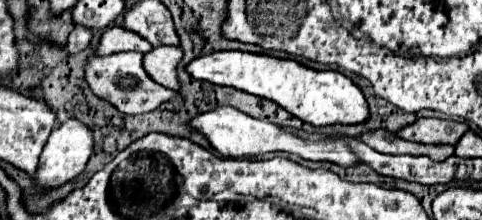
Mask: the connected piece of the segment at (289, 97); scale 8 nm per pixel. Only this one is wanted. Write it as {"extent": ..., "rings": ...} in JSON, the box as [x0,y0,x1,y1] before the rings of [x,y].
{"extent":[186,51,368,125],"rings":[[[218,51],[202,55],[186,65],[192,79],[208,81],[214,85],[226,85],[246,91],[256,97],[270,99],[284,107],[290,115],[314,125],[358,125],[368,121],[368,103],[362,91],[340,71],[314,71],[290,59],[274,59],[266,55],[242,53],[242,51]]]}

